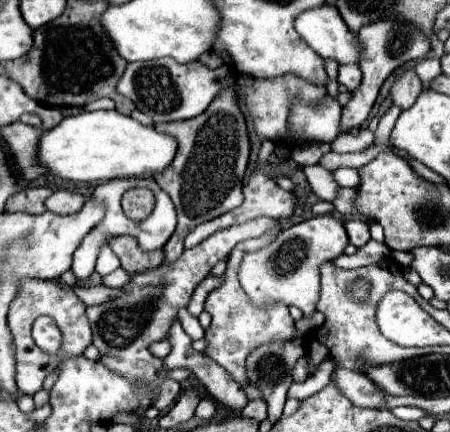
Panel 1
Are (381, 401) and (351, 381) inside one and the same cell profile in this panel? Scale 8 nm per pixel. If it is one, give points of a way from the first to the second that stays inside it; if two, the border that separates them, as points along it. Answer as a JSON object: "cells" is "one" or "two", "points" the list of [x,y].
{"cells":"one","points":[[360,399]]}

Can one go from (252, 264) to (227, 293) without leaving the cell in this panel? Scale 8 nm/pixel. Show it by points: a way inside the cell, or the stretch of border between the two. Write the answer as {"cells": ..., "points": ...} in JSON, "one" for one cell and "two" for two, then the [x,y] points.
{"cells":"two","points":[[278,234],[269,246],[247,253],[241,261],[238,272],[239,283],[243,291],[249,296],[249,299],[257,307],[267,308]]}

